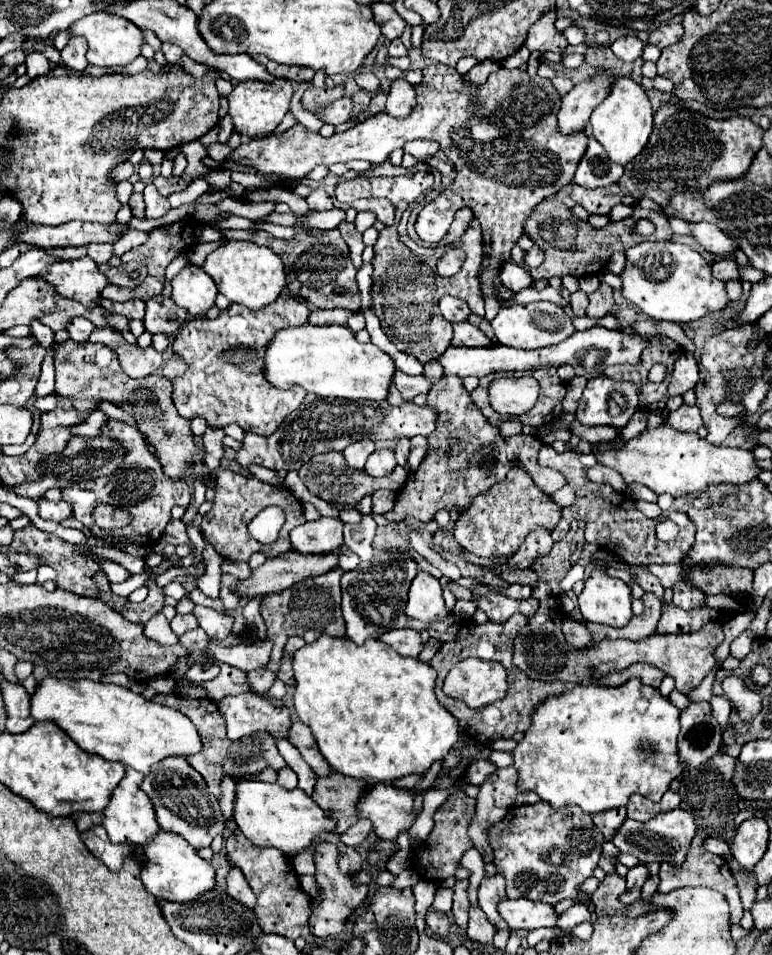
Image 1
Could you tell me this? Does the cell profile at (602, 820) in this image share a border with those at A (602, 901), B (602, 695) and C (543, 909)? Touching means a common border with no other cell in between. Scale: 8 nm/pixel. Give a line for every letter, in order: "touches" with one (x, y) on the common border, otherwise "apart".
A: apart
B: touches (608, 809)
C: apart

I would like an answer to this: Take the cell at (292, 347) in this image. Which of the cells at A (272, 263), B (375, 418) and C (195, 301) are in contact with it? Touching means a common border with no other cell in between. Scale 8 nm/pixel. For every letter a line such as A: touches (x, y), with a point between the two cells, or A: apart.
A: apart
B: touches (345, 398)
C: apart

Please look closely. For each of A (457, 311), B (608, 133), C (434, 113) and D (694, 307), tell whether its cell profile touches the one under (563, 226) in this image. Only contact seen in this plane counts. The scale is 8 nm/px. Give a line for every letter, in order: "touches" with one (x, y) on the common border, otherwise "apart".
A: apart
B: apart
C: touches (535, 208)
D: touches (646, 240)

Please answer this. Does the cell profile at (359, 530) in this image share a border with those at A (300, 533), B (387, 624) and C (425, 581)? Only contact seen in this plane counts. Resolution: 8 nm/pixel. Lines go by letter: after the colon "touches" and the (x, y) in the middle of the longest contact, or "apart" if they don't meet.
A: touches (342, 533)
B: touches (371, 559)
C: apart

